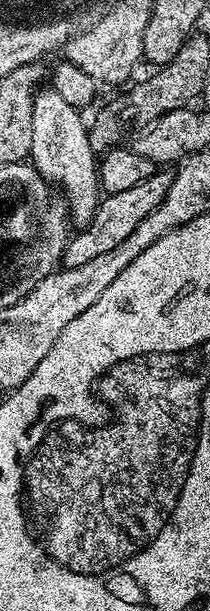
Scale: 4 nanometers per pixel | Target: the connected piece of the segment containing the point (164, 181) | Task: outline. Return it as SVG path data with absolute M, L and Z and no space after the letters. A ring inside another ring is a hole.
M153 171L149 177L142 179L142 183L137 183L135 187L129 187L126 191L109 193L99 202L97 209L94 211L93 218L88 225L83 226L79 231L73 232L65 243L62 265L65 269L82 267L82 263L87 263L89 259L94 259L98 255L104 254L105 251L114 251L122 239L127 239L130 231L150 215L166 199L166 191L170 191L172 182L172 173L168 171Z

